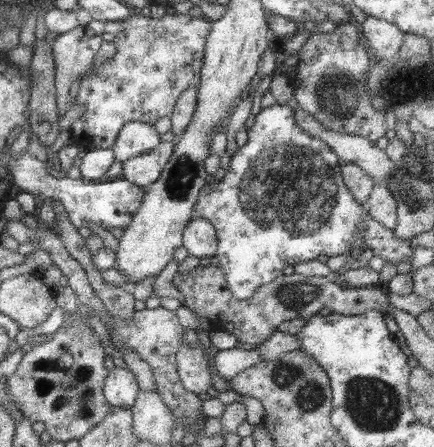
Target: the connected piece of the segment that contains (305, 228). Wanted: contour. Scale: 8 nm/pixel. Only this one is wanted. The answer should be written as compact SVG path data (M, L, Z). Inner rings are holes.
M288 105L262 108L255 116L255 123L248 132L247 144L239 146L231 157L229 171L223 179L204 186L196 202L198 217L209 219L216 227L219 237L219 268L225 276L227 288L237 300L251 298L260 286L273 282L288 265L300 265L316 260L319 255L327 257L345 255L352 250L358 228L364 228L362 244L371 249L373 255L392 265L412 259L410 241L399 238L395 230L383 226L369 213L345 184L340 157L324 139L315 138L298 123L296 115Z

